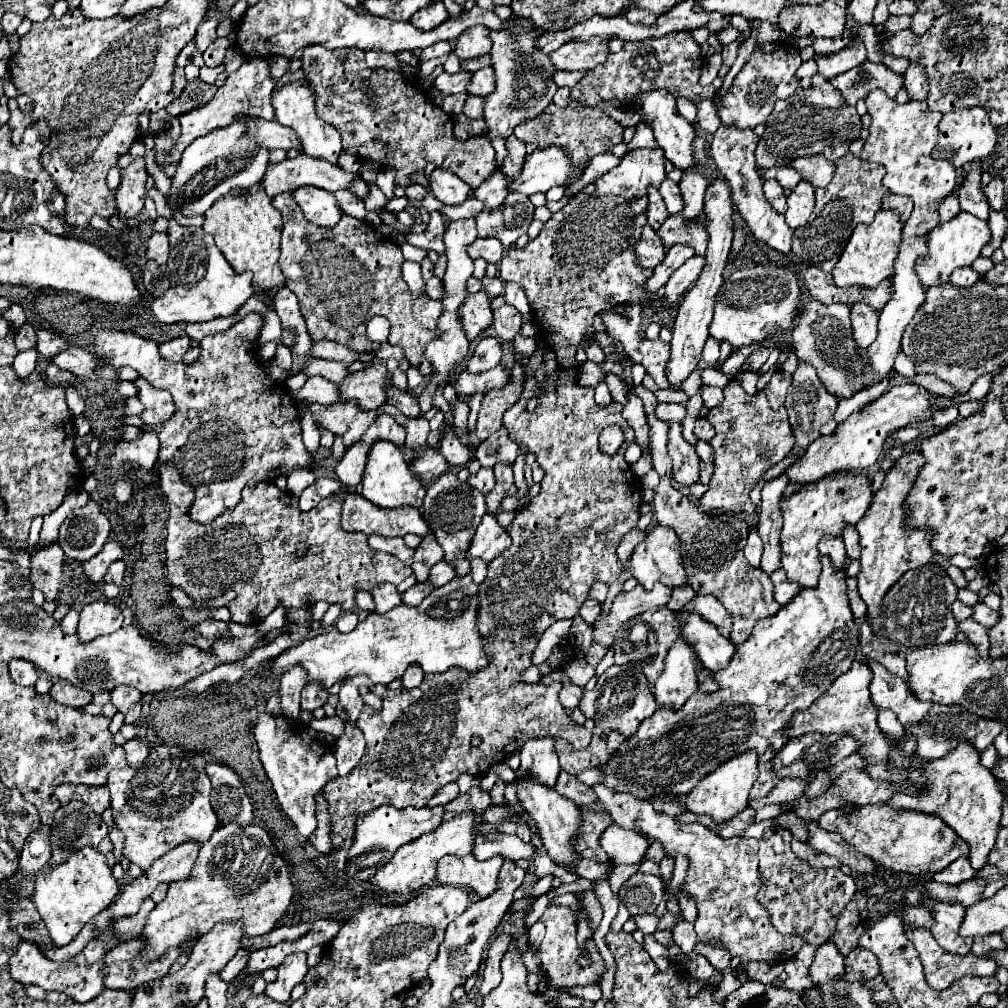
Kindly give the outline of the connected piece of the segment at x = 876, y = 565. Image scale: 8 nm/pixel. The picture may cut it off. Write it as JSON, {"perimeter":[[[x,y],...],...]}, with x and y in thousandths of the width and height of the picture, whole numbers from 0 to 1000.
{"perimeter":[[[904,446],[894,452],[886,466],[878,470],[874,484],[868,488],[864,502],[850,518],[850,528],[854,532],[854,567],[850,569],[852,575],[852,589],[860,599],[860,611],[868,613],[872,609],[872,599],[876,589],[904,563],[912,563],[924,556],[928,550],[922,542],[924,528],[920,526],[896,526],[896,498],[910,474],[912,464],[916,462],[916,452],[912,446]]]}

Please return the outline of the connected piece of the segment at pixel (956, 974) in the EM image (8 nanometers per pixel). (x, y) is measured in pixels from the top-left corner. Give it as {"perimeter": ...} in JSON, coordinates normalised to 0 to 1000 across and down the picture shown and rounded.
{"perimeter":[[[900,923],[900,931],[912,944],[920,976],[928,982],[936,982],[955,968],[985,968],[989,962],[983,950],[938,944],[920,923]]]}

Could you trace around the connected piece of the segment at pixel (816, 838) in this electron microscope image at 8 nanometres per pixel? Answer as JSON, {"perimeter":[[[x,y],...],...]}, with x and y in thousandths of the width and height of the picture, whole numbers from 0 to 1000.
{"perimeter":[[[811,815],[803,817],[803,837],[826,851],[830,851],[834,857],[842,859],[846,865],[852,867],[866,867],[868,865],[868,855],[864,851],[858,851],[850,843],[846,843],[830,825],[820,825],[813,821]]]}

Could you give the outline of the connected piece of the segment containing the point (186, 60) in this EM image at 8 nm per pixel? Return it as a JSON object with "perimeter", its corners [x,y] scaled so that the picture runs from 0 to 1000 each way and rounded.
{"perimeter":[[[188,42],[188,44],[180,50],[180,54],[176,56],[176,65],[178,65],[178,67],[182,67],[182,65],[186,65],[186,63],[195,63],[195,65],[201,65],[199,52],[193,48],[193,44],[191,44],[191,42]]]}

